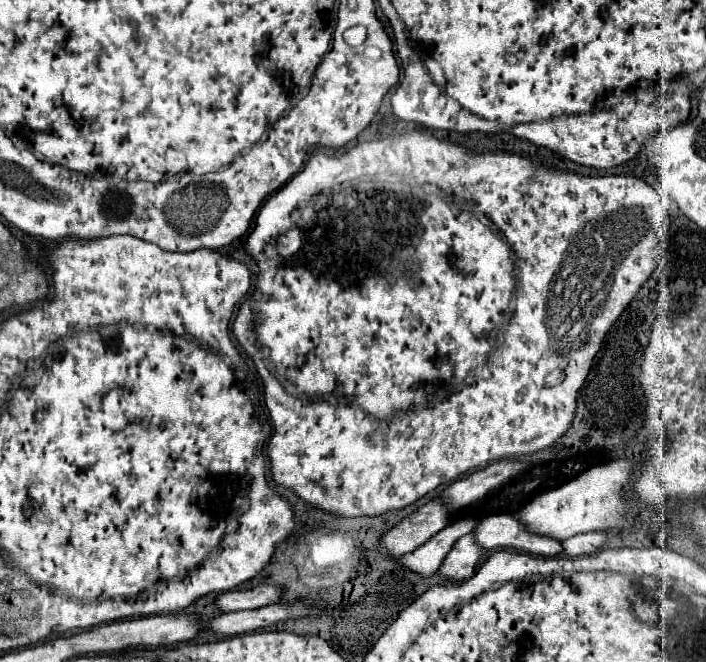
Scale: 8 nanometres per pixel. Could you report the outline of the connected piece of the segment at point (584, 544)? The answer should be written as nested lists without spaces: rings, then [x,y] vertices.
[[[590,531],[590,533],[580,533],[574,537],[568,537],[562,541],[564,553],[570,557],[582,557],[582,555],[592,555],[602,549],[606,541],[606,535],[602,531]]]

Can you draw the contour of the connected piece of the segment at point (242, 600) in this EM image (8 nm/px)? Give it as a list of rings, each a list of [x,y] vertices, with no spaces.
[[[258,585],[254,589],[240,589],[240,591],[226,591],[216,595],[214,605],[222,613],[242,611],[242,609],[260,609],[264,605],[272,605],[280,599],[282,589],[272,585]]]

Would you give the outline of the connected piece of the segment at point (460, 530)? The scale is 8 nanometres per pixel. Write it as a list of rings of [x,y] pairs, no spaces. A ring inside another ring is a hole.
[[[462,519],[456,521],[448,527],[444,527],[440,533],[436,533],[430,541],[426,541],[424,545],[420,545],[418,549],[414,549],[412,553],[406,553],[398,559],[398,565],[406,571],[418,573],[418,575],[432,575],[434,571],[438,571],[440,563],[444,561],[446,553],[452,549],[452,545],[466,533],[470,533],[476,527],[476,519]]]

